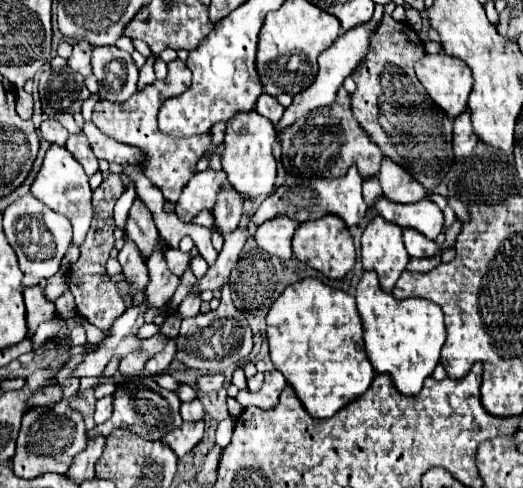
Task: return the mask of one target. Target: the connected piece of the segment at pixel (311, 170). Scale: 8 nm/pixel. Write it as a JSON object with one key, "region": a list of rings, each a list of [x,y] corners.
{"region":[[[344,87],[338,89],[336,101],[332,105],[312,111],[310,115],[304,115],[296,119],[290,127],[286,127],[286,131],[280,131],[278,141],[282,147],[280,163],[284,165],[288,175],[332,179],[346,175],[346,171],[352,165],[356,165],[362,179],[368,179],[378,173],[382,163],[382,153],[378,145],[374,145],[372,139],[356,123],[350,111],[350,95]]]}

